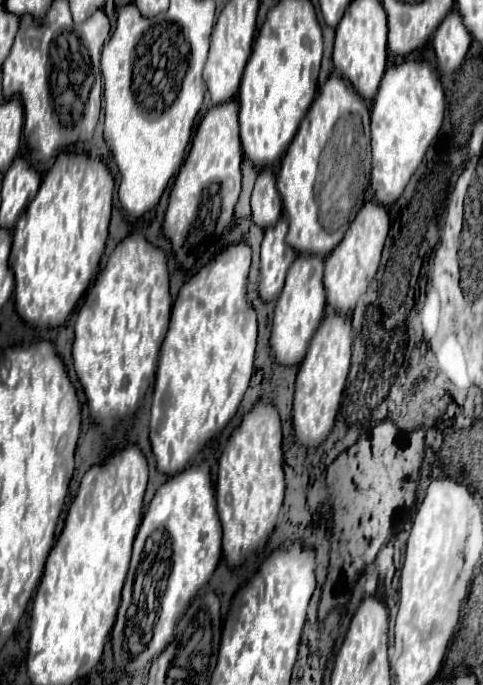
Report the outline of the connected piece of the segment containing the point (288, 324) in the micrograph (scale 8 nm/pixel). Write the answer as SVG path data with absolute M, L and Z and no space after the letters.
M300 254L294 260L294 264L290 266L290 272L286 276L286 286L276 302L272 334L270 334L270 348L274 352L274 360L286 368L300 366L300 362L304 360L306 350L310 346L310 340L324 318L326 300L324 300L324 288L322 288L322 270L324 270L322 256L302 256Z

